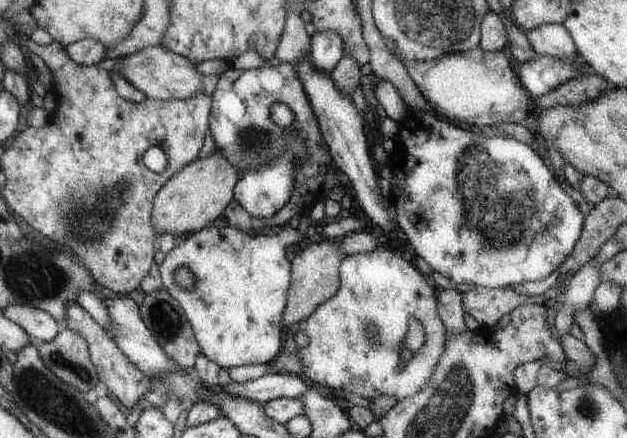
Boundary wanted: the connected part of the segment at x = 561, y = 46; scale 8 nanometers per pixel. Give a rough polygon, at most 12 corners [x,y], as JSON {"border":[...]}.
{"border":[[564,24],[524,32],[537,54],[575,59]]}

